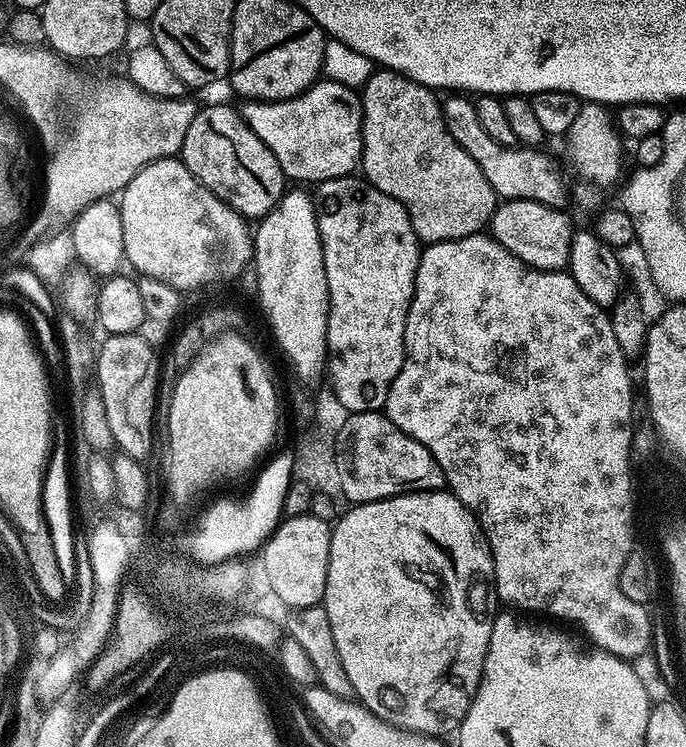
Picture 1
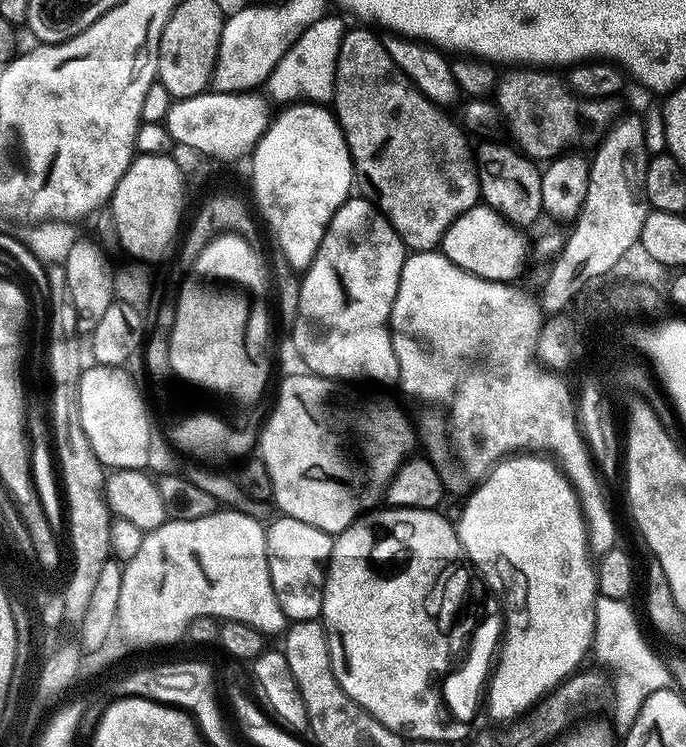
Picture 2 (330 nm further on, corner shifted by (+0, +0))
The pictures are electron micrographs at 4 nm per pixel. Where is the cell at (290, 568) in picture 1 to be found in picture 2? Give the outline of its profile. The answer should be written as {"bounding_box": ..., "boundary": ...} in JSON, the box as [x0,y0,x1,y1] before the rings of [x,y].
{"bounding_box":[264,514,333,621],"boundary":[[[283,514],[277,517],[272,525],[267,525],[264,537],[266,558],[270,566],[270,582],[274,586],[274,594],[278,594],[278,606],[282,606],[289,621],[317,619],[324,611],[324,578],[326,565],[332,553],[333,537],[314,526],[306,526],[306,522],[298,522],[298,518],[290,518]]]}

